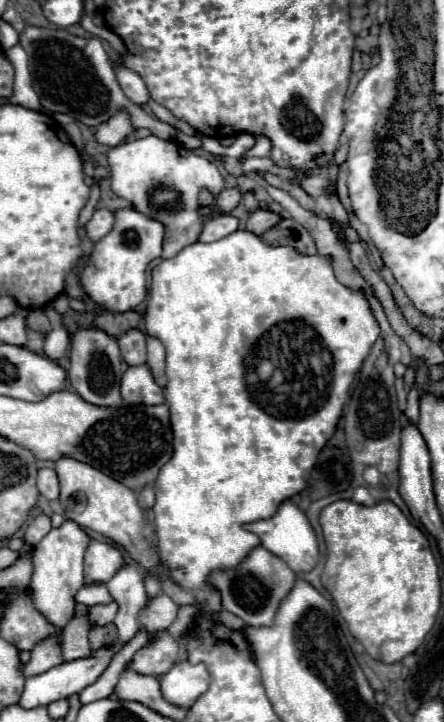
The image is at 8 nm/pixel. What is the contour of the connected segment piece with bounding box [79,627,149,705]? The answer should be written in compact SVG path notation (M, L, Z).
M139 627L139 631L135 633L135 637L111 659L109 667L101 673L101 677L99 677L93 685L85 687L85 689L79 693L83 705L85 705L85 703L91 703L91 701L97 701L97 699L105 699L105 697L109 697L109 695L113 693L115 683L117 683L123 667L125 667L127 661L135 655L135 651L139 651L139 649L147 643L147 637L149 637L149 631L147 631L145 627Z

